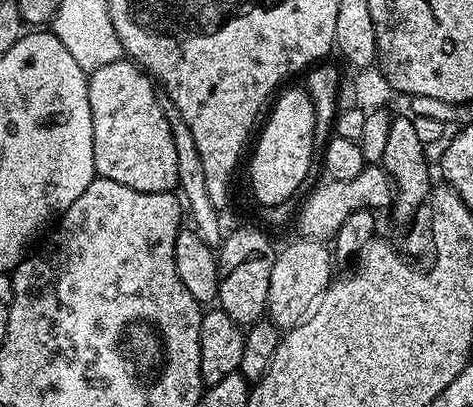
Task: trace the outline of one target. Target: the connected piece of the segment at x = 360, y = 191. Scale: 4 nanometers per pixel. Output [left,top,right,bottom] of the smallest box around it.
[295,164,394,241]

